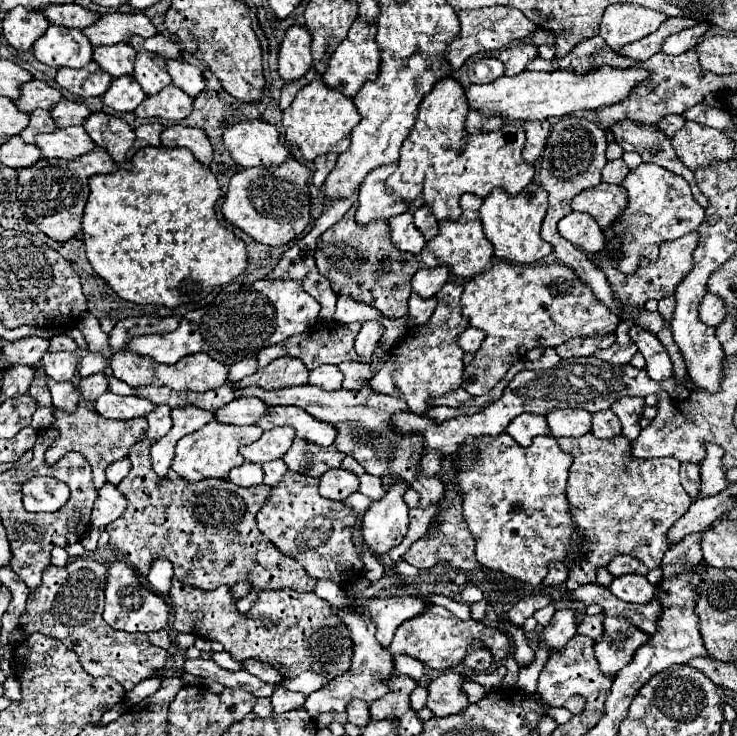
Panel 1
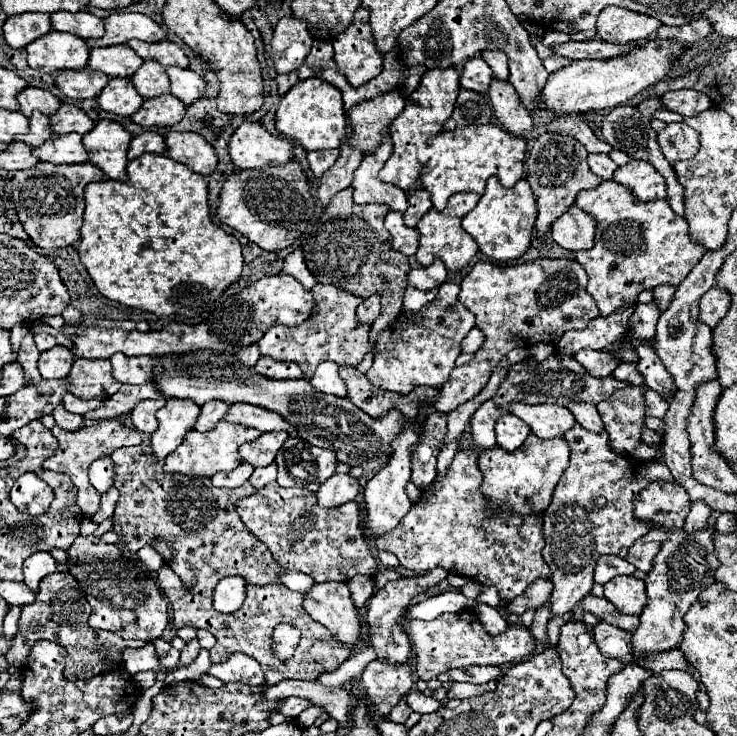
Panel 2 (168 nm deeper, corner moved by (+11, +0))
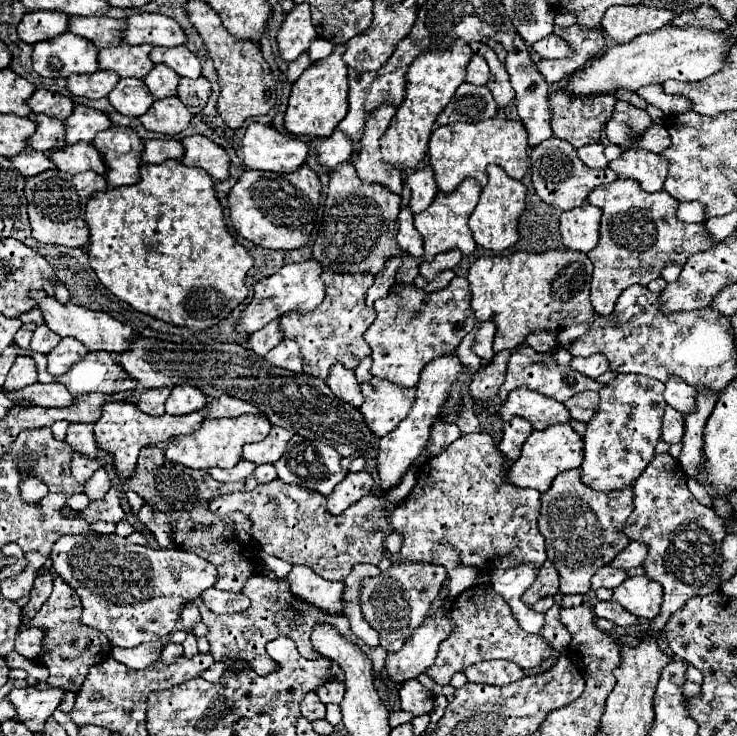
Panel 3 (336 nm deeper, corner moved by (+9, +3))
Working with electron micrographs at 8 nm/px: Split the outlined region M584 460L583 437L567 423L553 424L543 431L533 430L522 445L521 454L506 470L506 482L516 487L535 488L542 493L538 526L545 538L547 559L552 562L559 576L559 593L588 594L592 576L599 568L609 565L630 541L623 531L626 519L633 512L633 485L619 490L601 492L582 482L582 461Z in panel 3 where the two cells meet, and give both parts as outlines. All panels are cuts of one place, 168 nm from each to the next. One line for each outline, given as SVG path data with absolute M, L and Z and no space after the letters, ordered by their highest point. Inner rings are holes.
M567 423L553 424L546 430L531 432L522 445L521 454L506 470L505 479L510 485L535 488L538 492L546 493L558 474L581 467L583 460L583 437Z
M582 467L566 470L554 478L550 489L542 493L538 526L545 538L547 559L552 562L559 576L559 593L588 594L591 590L592 576L599 568L609 565L630 541L623 531L626 519L633 512L633 485L619 490L601 492L584 485L582 482Z

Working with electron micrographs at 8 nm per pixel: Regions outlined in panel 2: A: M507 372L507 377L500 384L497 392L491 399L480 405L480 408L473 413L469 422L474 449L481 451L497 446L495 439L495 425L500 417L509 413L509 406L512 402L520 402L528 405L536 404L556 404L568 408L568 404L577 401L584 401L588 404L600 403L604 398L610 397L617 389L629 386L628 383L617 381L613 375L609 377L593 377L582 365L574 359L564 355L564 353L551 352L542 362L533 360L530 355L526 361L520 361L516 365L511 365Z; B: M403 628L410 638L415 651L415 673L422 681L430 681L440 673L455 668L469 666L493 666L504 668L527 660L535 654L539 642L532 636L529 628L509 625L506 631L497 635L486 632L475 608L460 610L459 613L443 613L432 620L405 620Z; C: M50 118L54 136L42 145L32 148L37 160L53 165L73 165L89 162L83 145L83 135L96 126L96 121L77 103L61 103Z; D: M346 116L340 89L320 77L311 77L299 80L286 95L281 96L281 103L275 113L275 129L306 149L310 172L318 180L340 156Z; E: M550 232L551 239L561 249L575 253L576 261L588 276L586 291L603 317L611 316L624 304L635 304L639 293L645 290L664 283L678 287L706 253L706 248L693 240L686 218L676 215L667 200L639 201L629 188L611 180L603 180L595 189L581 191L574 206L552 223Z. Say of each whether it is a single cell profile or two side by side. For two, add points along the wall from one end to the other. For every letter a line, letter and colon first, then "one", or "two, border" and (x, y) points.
A: one
B: one
C: two, border (54, 135), (56, 133), (65, 134), (68, 132), (82, 135)
D: two, border (338, 148), (309, 150), (307, 152)
E: two, border (575, 203), (596, 221), (594, 243), (590, 248), (582, 249), (575, 253)

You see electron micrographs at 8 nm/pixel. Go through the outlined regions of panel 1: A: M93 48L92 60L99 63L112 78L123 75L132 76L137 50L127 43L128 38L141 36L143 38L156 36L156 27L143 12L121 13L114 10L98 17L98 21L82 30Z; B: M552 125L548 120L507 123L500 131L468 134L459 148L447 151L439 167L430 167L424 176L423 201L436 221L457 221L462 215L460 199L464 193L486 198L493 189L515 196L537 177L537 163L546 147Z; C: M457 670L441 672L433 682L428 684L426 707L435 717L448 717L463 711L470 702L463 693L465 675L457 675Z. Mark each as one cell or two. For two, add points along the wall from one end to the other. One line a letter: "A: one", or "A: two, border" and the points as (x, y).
A: two, border (126, 42), (110, 44), (94, 46)
B: two, border (523, 123), (525, 139), (521, 155), (527, 162), (535, 165)
C: one

